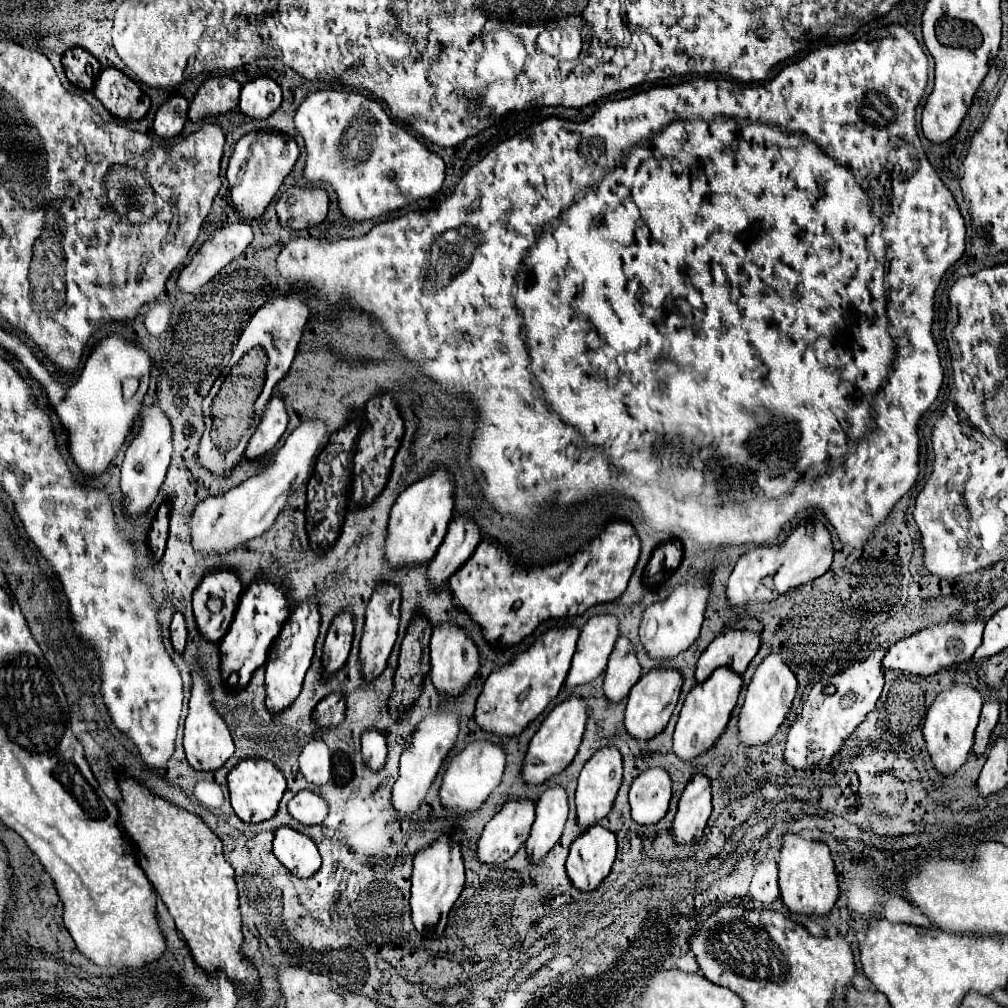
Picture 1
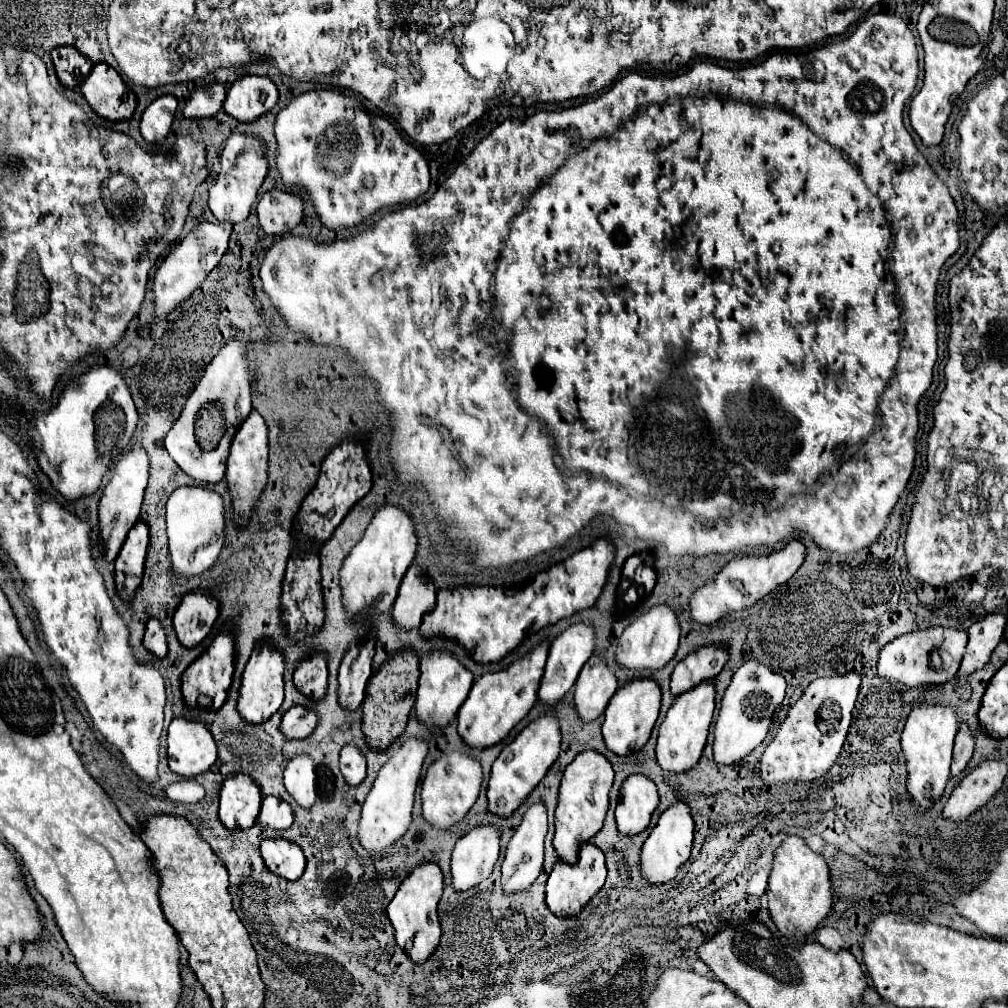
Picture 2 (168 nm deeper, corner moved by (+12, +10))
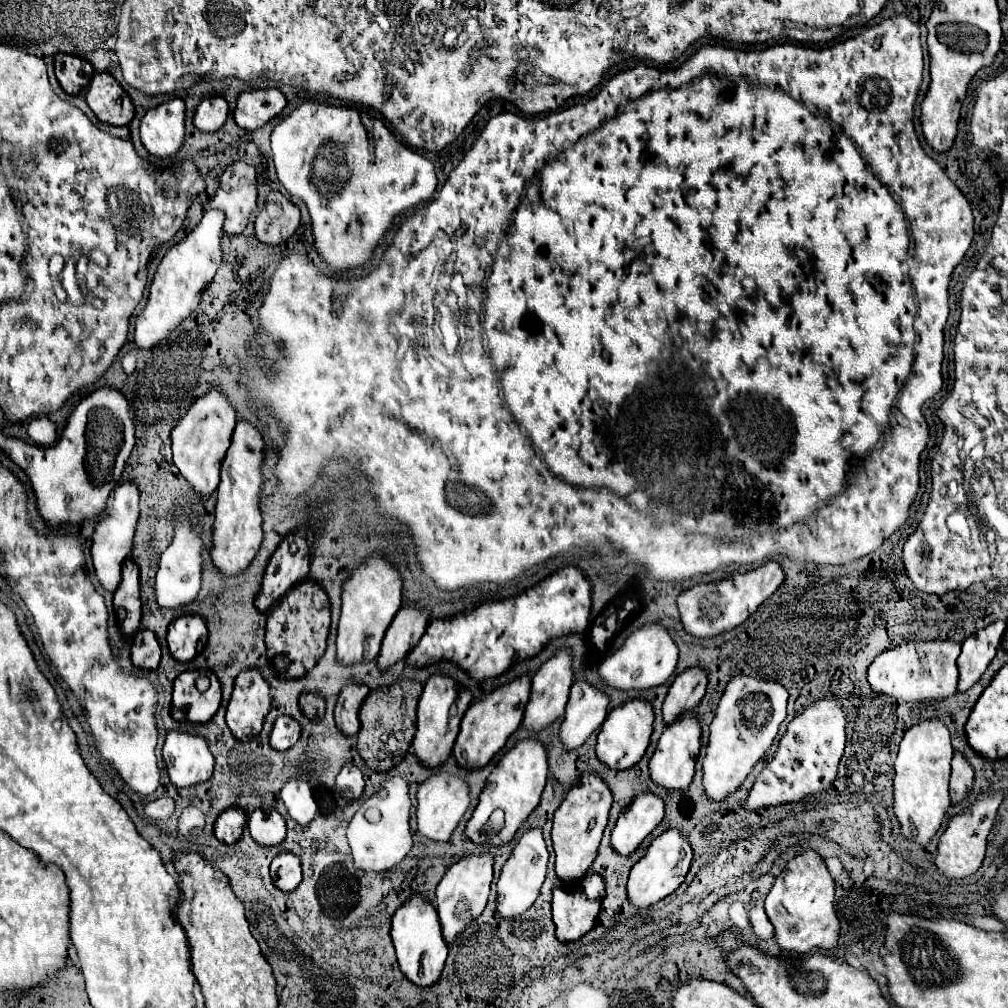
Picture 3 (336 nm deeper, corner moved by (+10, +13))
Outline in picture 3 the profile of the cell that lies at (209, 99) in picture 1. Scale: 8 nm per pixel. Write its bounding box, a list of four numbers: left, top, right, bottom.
[193,97,229,133]

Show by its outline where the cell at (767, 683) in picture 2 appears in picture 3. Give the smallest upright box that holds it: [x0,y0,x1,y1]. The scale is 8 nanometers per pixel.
[703,675,787,801]

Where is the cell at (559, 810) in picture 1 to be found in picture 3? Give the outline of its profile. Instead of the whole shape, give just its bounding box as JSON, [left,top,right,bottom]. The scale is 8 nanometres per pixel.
[497,829,549,919]

